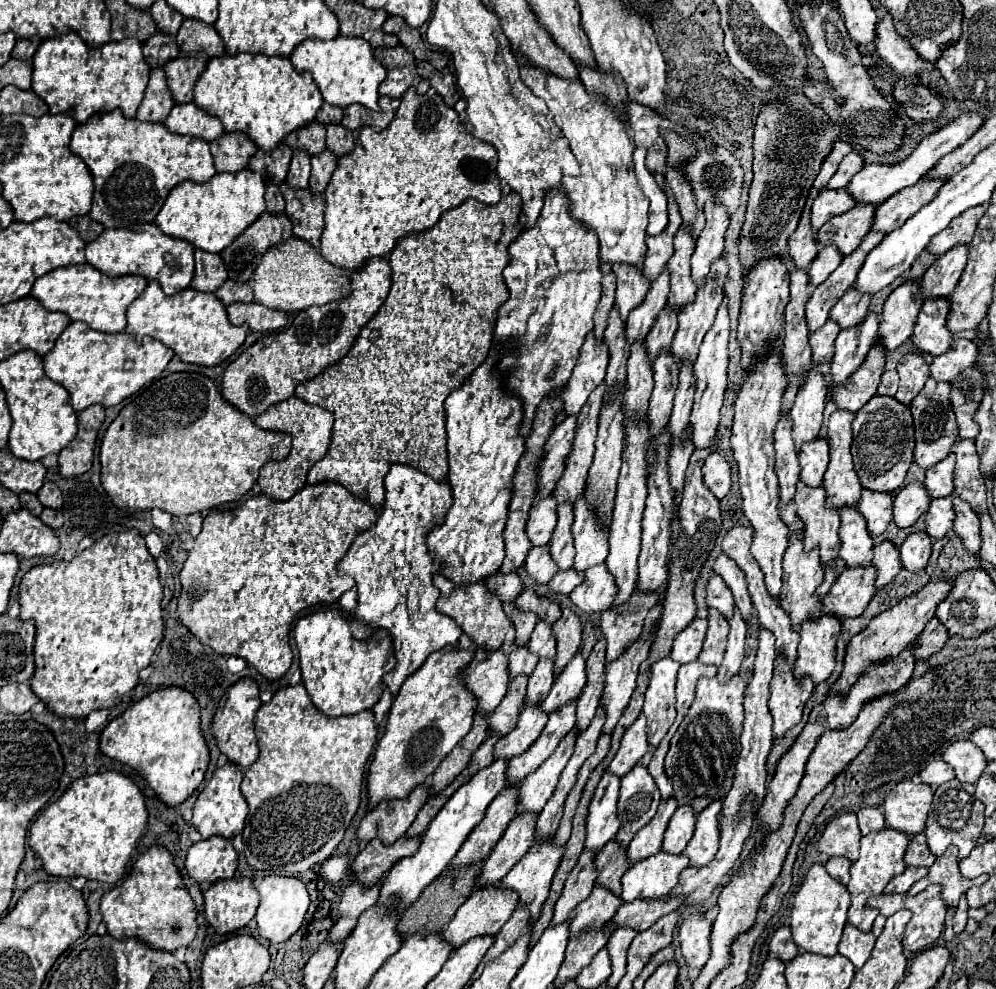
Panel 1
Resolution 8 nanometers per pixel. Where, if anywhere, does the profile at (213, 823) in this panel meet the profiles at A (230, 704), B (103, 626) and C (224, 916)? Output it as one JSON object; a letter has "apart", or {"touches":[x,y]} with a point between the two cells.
{"A":{"touches":[236,765]},"B":"apart","C":"apart"}

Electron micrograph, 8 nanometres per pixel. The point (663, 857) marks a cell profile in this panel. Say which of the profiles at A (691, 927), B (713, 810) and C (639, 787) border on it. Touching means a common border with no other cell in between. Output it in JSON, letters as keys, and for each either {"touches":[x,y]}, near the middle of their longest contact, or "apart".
{"A":"apart","B":{"touches":[687,857]},"C":"apart"}

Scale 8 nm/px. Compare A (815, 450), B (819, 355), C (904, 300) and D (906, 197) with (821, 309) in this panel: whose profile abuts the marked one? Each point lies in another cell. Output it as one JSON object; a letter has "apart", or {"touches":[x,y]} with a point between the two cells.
{"A":"apart","B":{"touches":[819,327]},"C":"apart","D":{"touches":[878,231]}}

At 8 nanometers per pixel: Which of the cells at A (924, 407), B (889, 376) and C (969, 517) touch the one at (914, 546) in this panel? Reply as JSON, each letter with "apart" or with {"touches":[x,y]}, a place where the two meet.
{"A":"apart","B":"apart","C":"apart"}

